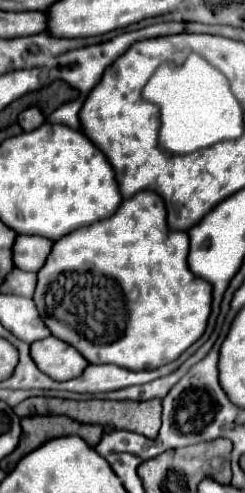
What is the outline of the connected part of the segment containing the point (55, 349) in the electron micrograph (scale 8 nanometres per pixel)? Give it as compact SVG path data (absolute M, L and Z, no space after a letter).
M53 335L43 341L31 343L31 359L45 375L55 381L75 379L89 365L83 355L75 351L75 347L63 343L61 339L53 339Z

